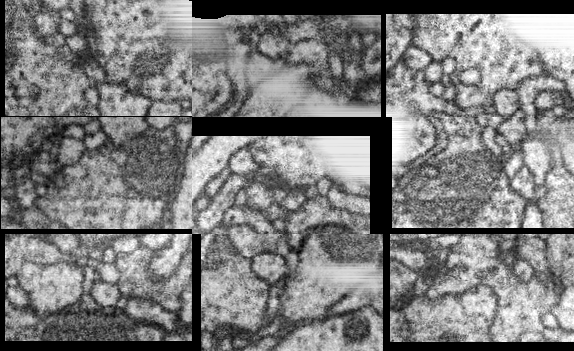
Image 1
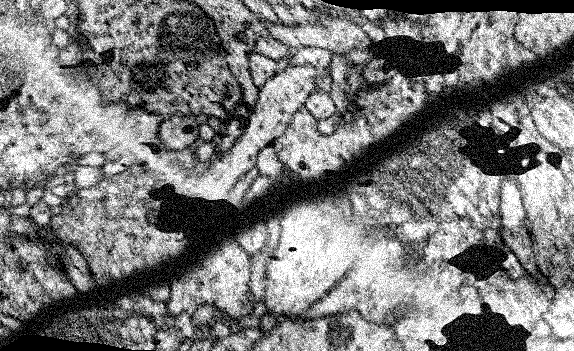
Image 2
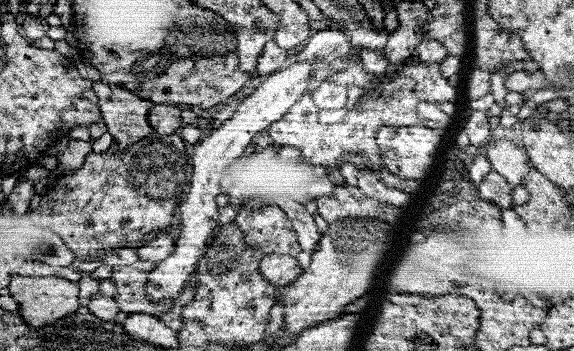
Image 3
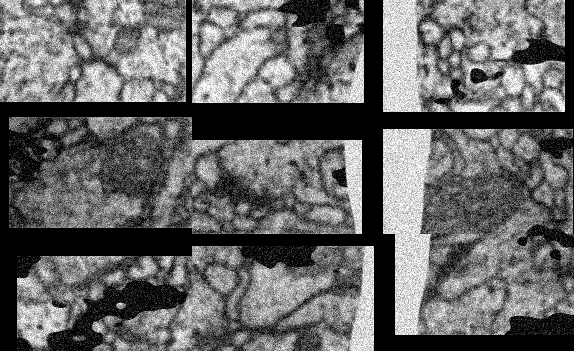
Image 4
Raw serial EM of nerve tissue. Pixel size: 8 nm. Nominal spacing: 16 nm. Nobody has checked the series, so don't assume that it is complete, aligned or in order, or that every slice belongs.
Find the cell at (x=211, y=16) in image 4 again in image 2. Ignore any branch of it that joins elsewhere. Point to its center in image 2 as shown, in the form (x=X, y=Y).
(x=272, y=48)

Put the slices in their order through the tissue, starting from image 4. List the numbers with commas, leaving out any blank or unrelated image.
4, 2, 1, 3

